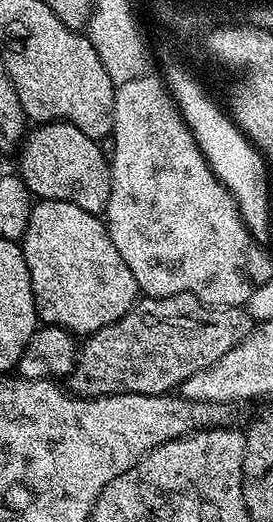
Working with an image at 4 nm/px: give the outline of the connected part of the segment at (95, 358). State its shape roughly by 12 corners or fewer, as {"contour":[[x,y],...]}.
{"contour":[[139,299],[81,341],[69,391],[173,393],[254,331],[242,306]]}

